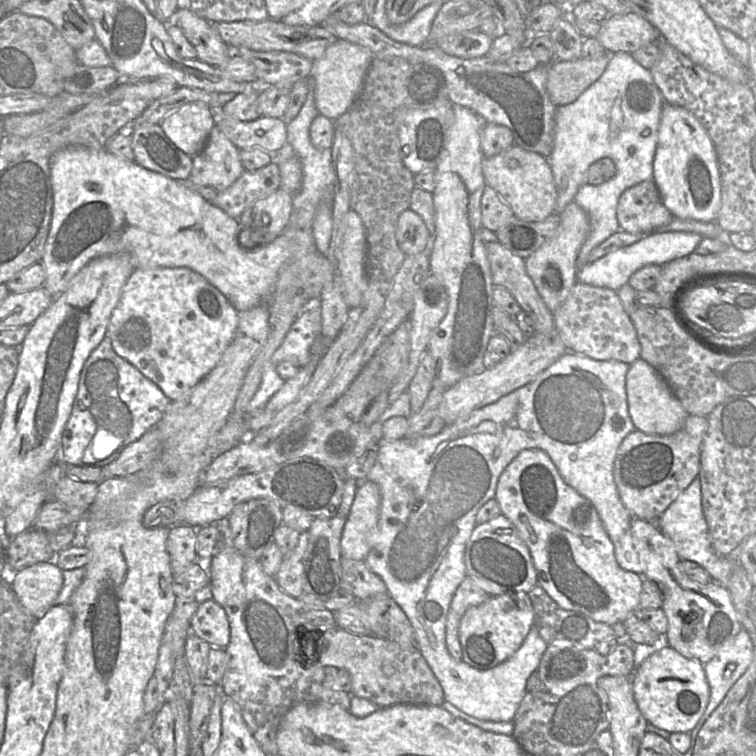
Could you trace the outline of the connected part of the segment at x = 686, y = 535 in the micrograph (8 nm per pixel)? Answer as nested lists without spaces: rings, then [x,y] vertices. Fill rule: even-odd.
[[[698,476],[664,511],[657,525],[674,543],[681,560],[696,562],[709,573],[712,580],[727,587],[728,580],[738,561],[736,557],[718,555],[712,547],[702,508],[701,483]]]

